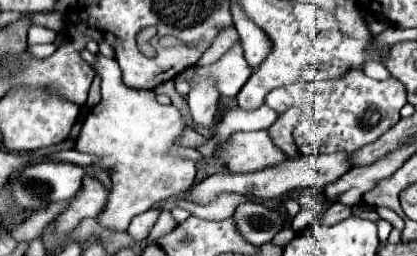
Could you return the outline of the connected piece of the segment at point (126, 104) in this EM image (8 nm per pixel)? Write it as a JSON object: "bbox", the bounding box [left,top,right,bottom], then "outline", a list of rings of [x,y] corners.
{"bbox":[75,54,193,230],"outline":[[[95,54],[95,70],[101,76],[101,102],[86,117],[75,150],[93,154],[93,166],[105,168],[111,178],[111,194],[97,222],[109,230],[127,230],[133,216],[193,186],[193,162],[171,154],[181,130],[185,130],[185,118],[175,106],[159,104],[155,92],[127,88],[121,82],[121,70],[115,58]]]}

